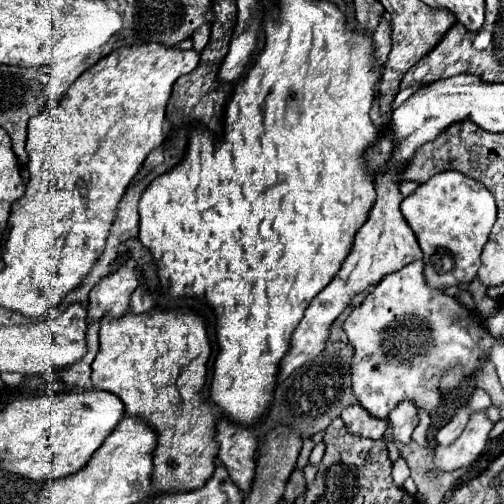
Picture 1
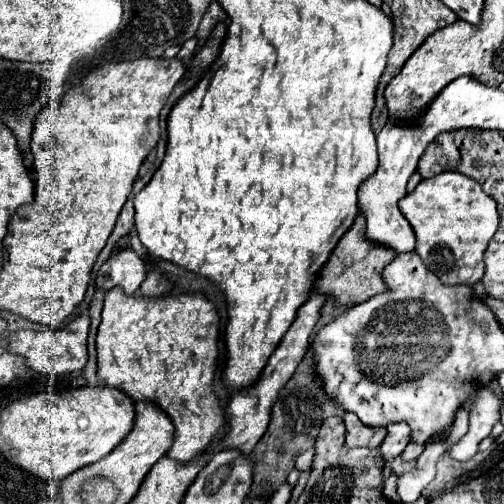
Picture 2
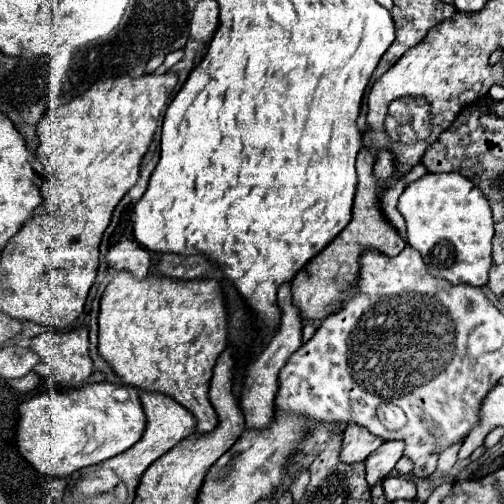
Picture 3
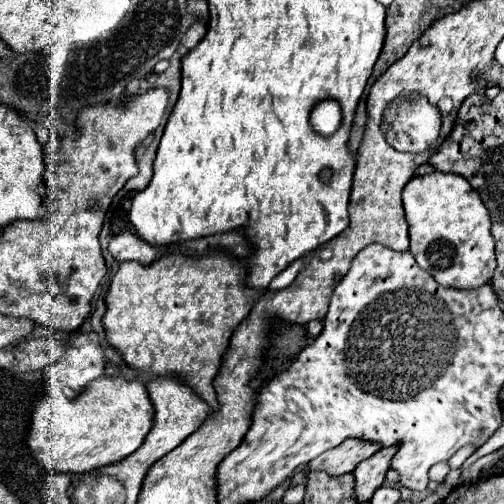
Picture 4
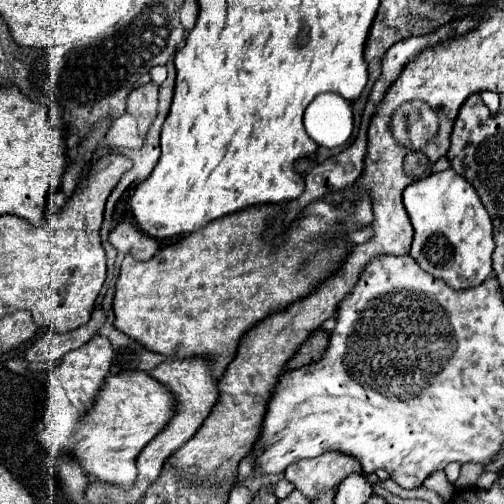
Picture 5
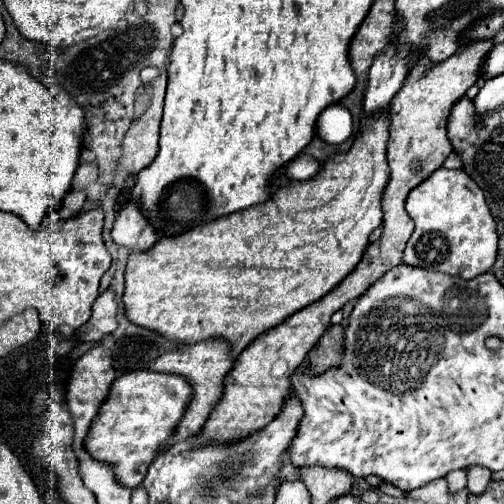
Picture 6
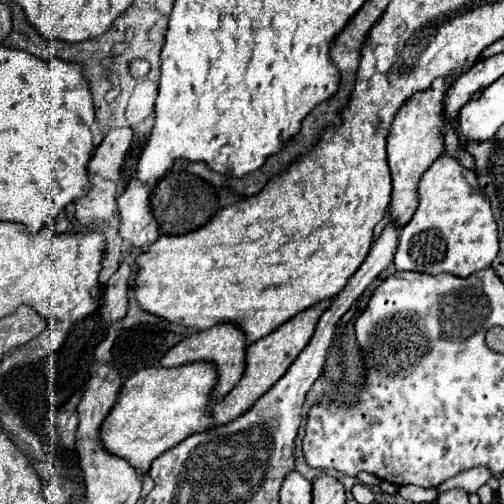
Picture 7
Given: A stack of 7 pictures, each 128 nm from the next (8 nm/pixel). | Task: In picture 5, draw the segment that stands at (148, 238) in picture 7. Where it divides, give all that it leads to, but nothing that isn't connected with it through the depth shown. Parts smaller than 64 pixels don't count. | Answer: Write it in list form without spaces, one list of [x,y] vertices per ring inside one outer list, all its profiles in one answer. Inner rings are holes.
[[[122,222],[110,232],[110,244],[124,254],[132,254],[136,260],[150,260],[156,250],[158,242],[152,236],[142,234],[134,222]]]

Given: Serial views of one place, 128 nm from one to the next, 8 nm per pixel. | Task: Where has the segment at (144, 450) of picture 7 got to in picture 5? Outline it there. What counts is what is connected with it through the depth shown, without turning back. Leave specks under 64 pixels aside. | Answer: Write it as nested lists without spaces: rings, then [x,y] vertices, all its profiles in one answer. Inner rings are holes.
[[[54,372],[47,375],[44,400],[44,428],[38,434],[45,453],[56,459],[60,454],[72,456],[84,468],[104,482],[114,482],[122,488],[130,488],[136,480],[136,456],[142,448],[168,424],[174,414],[172,396],[144,372],[124,372],[108,376],[106,384],[98,390],[94,404],[86,414],[70,402],[66,388]]]

